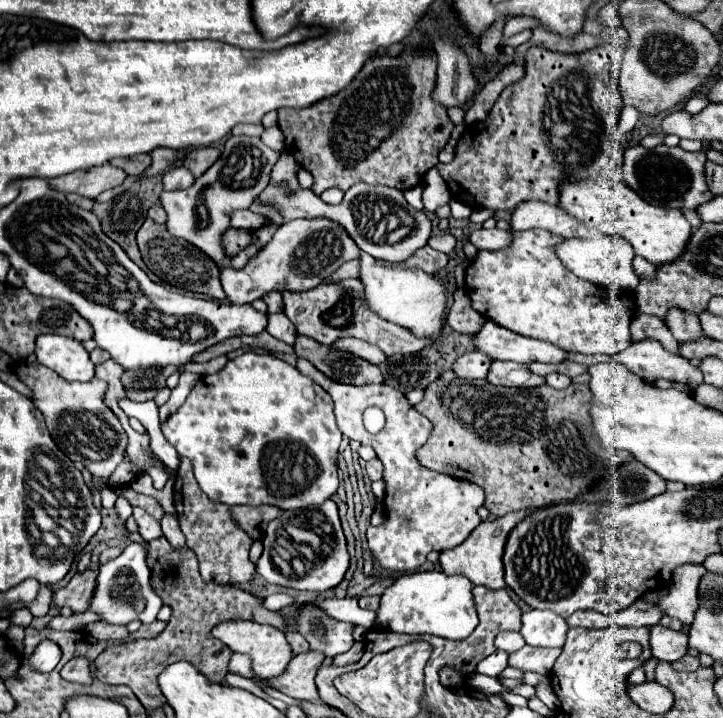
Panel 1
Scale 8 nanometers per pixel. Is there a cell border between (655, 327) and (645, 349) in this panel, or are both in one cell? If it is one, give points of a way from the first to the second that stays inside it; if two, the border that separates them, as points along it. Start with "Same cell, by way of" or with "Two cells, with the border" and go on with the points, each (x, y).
Two cells, with the border (633, 341), (653, 338), (661, 342), (666, 350), (677, 353)

